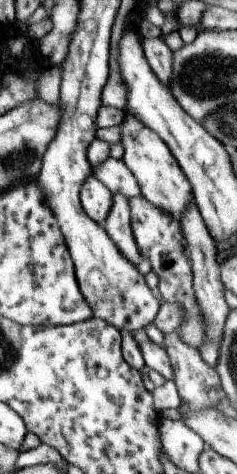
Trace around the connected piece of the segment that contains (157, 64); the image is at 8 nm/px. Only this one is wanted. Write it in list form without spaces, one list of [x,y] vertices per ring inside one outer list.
[[[160,37],[146,40],[142,38],[142,50],[146,60],[154,72],[154,76],[170,90],[170,78],[172,78],[172,64],[174,64],[172,51]]]

